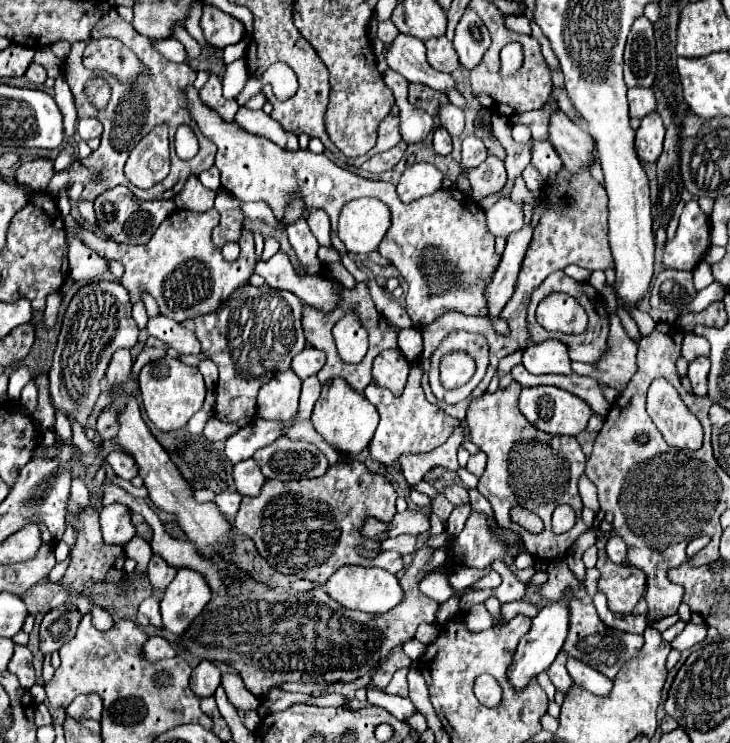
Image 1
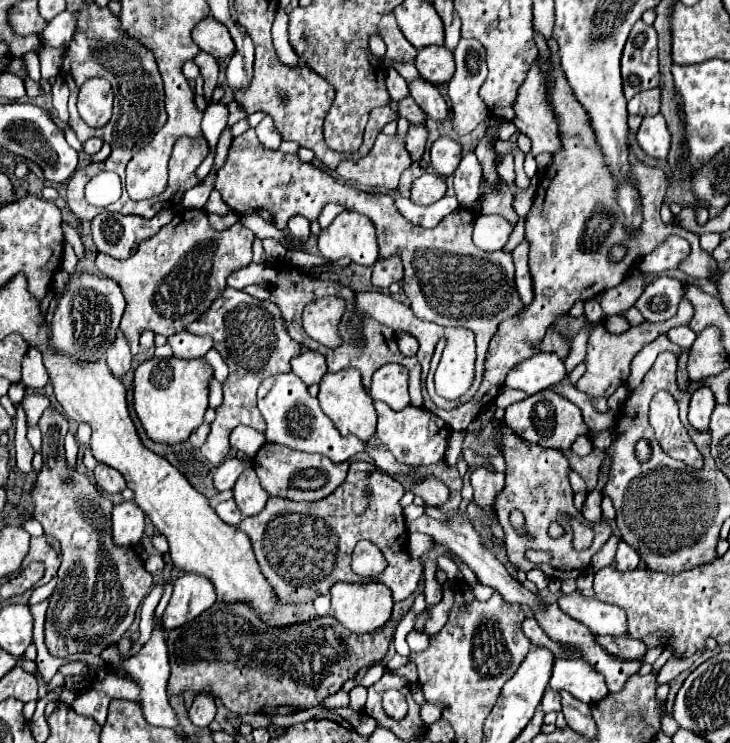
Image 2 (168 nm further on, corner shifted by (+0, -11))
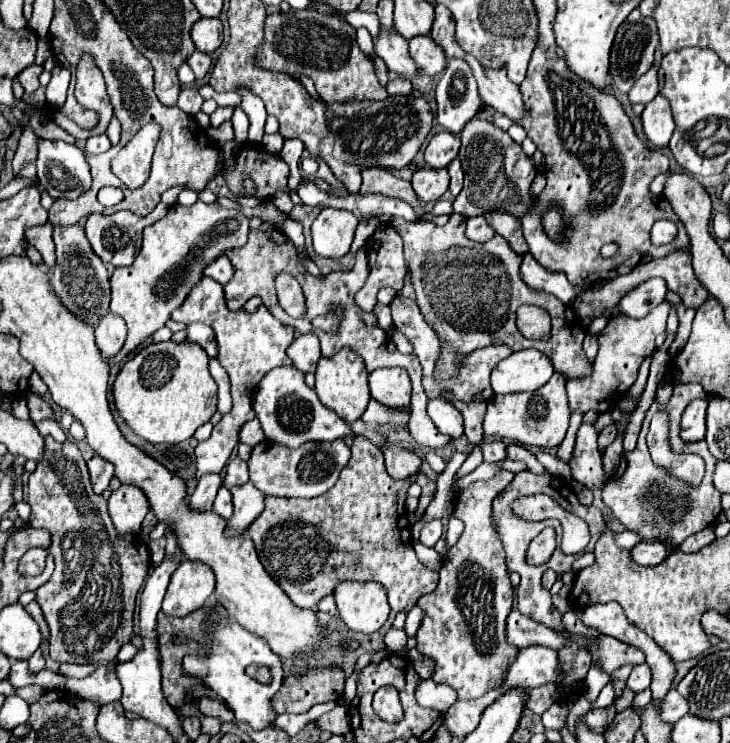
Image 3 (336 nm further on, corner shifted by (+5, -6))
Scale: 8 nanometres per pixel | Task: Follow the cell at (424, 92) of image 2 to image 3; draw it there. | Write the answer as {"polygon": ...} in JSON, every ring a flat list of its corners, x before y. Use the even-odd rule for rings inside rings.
{"polygon":[[379,28,379,36,373,40,373,48,375,54,385,60,389,70,401,74,407,80,417,74,417,66,407,52,407,40,399,32]]}

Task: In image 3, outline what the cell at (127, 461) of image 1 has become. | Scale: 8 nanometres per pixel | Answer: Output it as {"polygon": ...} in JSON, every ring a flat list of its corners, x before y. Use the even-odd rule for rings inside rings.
{"polygon":[[93,456,87,462,87,468,89,468,89,478,91,478,91,486,93,486,95,494,103,494,103,490,109,486,109,480,113,478,111,462,107,462,99,456]]}

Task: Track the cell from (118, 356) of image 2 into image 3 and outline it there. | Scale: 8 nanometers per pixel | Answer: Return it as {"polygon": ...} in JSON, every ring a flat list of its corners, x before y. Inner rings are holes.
{"polygon":[[105,314,95,326,95,342,103,354,103,358,115,356,127,338,127,326,123,318,117,314]]}

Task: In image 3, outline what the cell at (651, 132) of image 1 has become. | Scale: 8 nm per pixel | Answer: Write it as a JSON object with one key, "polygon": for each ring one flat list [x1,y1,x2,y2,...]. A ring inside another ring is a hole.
{"polygon":[[661,94,655,96,645,106,641,120,643,120,643,128,645,128,647,138,655,148,663,148,669,144,671,134,675,130,675,120,671,114,669,100,665,96,661,96]]}

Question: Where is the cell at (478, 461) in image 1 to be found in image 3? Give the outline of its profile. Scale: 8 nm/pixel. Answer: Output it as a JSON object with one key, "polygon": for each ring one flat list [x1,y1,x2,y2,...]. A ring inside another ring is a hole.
{"polygon":[[499,470,491,480,477,480,455,496,453,516,463,520,465,530,459,542,449,550,447,560,443,562,437,588,421,596,417,602,417,606,423,610,423,620,417,632,417,648,437,662,433,680,451,686,459,694,459,700,475,700,487,690,499,686,499,682,503,682,503,674,507,674,507,666,511,666,515,654,519,652,519,648,507,646,505,642,505,620,513,604,513,586,509,582,503,546,495,528,491,526,491,502,501,490,505,490,507,482,511,482,513,476,513,472]]}

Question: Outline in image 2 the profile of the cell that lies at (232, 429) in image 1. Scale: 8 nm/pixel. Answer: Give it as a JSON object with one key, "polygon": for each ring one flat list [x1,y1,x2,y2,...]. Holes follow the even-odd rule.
{"polygon":[[236,427,232,433,230,433,230,447,232,451,242,451,250,457,256,455,256,451,266,443,266,437,264,433,258,433,250,427]]}

